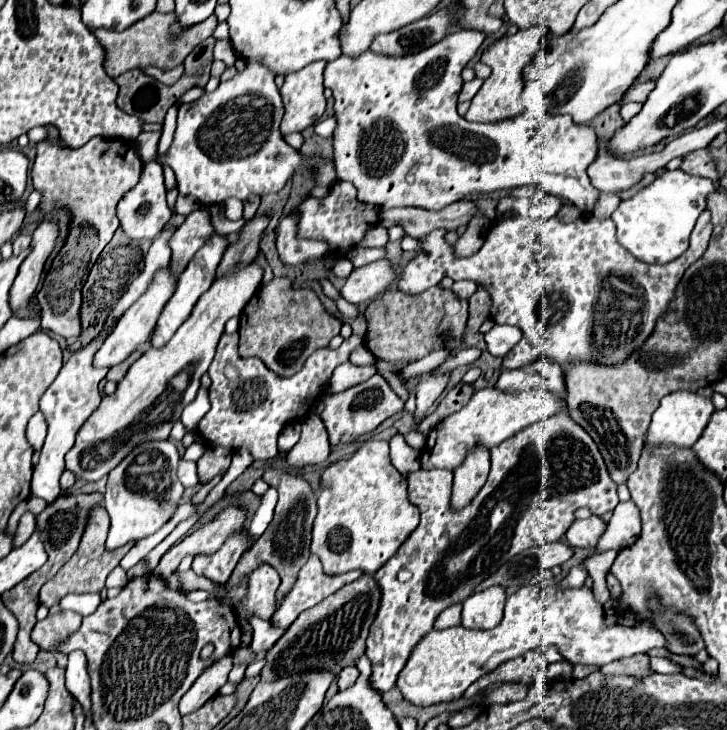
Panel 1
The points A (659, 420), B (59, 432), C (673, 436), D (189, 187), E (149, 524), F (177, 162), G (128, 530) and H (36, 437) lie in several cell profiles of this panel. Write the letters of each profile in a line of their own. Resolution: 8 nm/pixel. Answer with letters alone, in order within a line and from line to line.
A C
B
D F
E G
H

